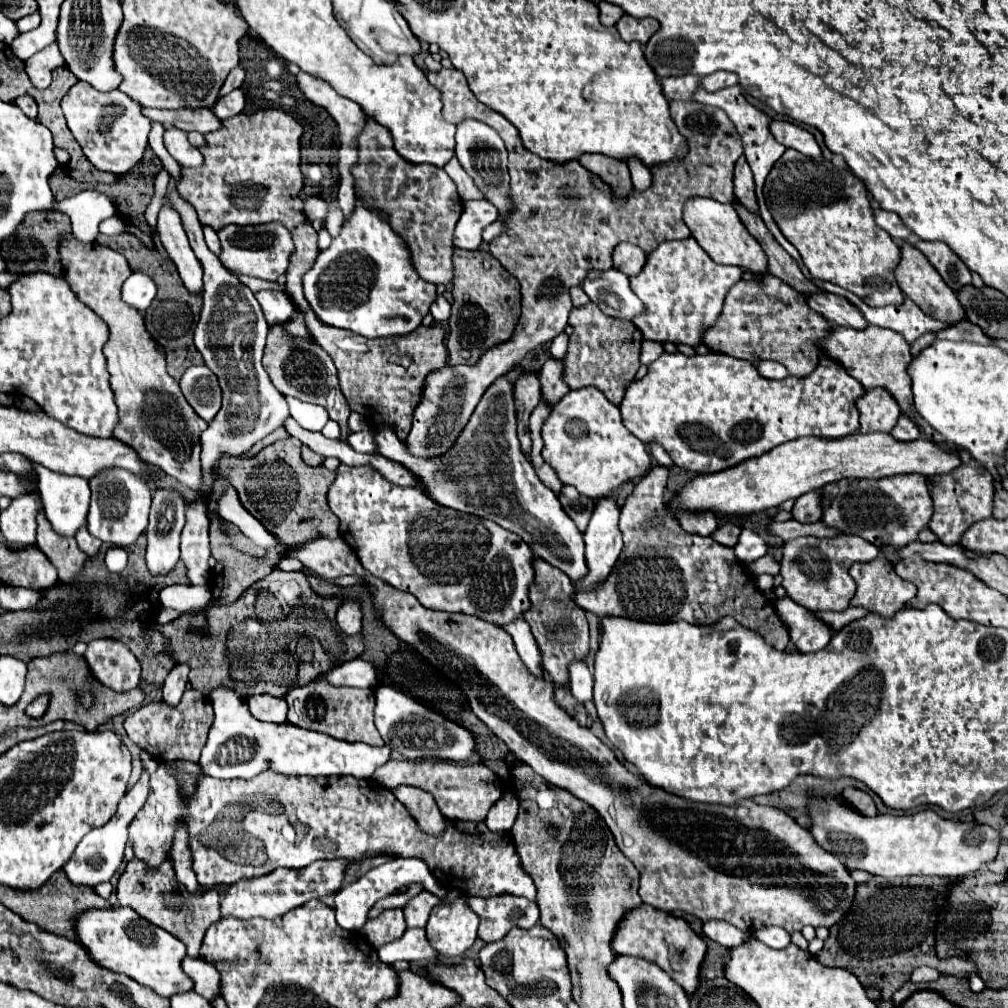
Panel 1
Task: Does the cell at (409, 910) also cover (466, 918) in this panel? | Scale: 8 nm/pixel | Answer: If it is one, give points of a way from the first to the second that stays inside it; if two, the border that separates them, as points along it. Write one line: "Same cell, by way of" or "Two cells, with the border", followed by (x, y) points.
Two cells, with the border (425, 928), (430, 913), (432, 912), (432, 909), (436, 908), (436, 905), (439, 905), (442, 899)

